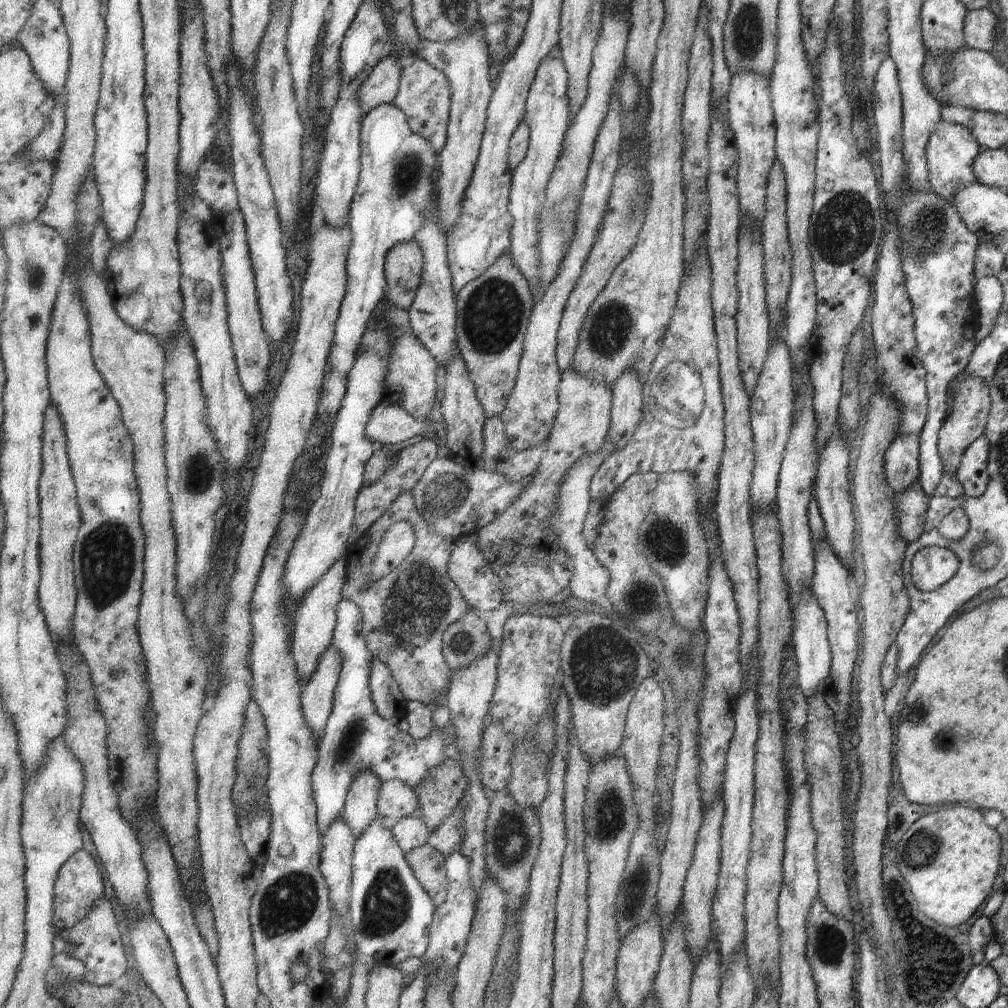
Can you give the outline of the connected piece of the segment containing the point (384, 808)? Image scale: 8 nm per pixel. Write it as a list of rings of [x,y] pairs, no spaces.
[[[397,779],[383,783],[377,802],[379,816],[399,821],[414,815],[417,810],[419,810],[419,798],[407,784]]]

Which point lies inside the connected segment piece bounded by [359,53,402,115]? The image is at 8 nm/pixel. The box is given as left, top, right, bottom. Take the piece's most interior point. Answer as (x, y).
(382, 87)

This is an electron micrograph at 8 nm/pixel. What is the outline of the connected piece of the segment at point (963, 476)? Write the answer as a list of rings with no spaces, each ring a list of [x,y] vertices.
[[[983,435],[973,440],[961,454],[954,476],[961,486],[962,493],[967,497],[979,497],[985,491],[988,478],[987,460],[987,440]]]

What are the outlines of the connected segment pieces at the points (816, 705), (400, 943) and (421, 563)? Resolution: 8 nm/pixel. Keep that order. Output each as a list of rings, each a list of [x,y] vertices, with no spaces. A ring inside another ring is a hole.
[[[817,688],[811,698],[806,699],[805,726],[803,726],[803,772],[809,786],[809,816],[811,816],[811,828],[815,832],[815,846],[813,856],[818,871],[817,897],[821,904],[835,914],[837,918],[843,918],[853,923],[855,914],[849,905],[846,871],[845,869],[845,815],[841,806],[841,794],[843,793],[843,769],[840,751],[842,739],[835,727],[833,712],[825,704],[822,688]]]
[[[375,820],[365,834],[358,838],[353,854],[353,892],[352,911],[348,918],[346,932],[350,941],[357,944],[358,952],[364,958],[377,960],[379,963],[389,963],[394,960],[404,963],[409,958],[423,958],[428,952],[432,935],[432,925],[436,916],[436,902],[425,891],[421,882],[413,873],[412,866],[406,860],[404,850],[400,842],[394,836],[392,830],[387,830],[381,820]]]
[[[409,490],[409,492],[403,492],[397,498],[393,508],[389,512],[385,512],[385,516],[381,516],[381,519],[377,520],[372,528],[364,532],[359,540],[356,540],[351,546],[347,546],[346,549],[348,579],[344,587],[343,599],[357,604],[357,607],[364,613],[364,638],[368,642],[368,650],[372,653],[373,660],[379,660],[385,666],[389,666],[389,670],[391,670],[395,682],[399,684],[407,702],[418,701],[429,707],[439,706],[436,704],[439,696],[446,689],[448,690],[452,683],[453,670],[449,668],[448,662],[444,658],[443,633],[471,610],[467,609],[468,601],[465,599],[464,593],[449,576],[449,562],[452,560],[457,543],[458,541],[441,536],[428,521],[425,521],[420,510],[417,509],[413,492]],[[396,521],[408,521],[413,524],[413,528],[417,532],[417,546],[415,546],[413,554],[395,572],[381,578],[375,586],[365,588],[383,536]]]

